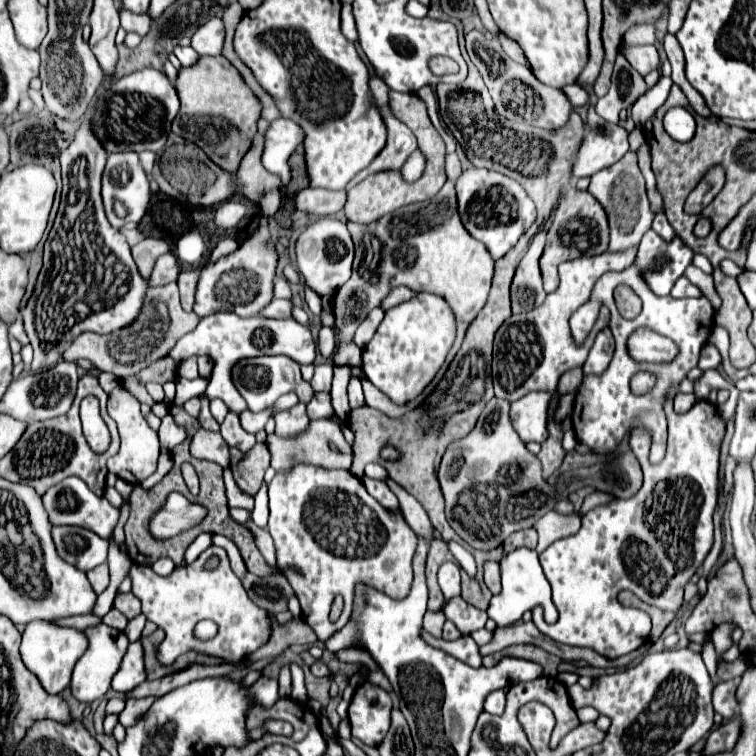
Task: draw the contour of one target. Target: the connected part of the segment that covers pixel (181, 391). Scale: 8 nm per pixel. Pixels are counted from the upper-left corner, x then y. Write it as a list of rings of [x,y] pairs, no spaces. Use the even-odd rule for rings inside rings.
[[[181,377],[178,378],[175,383],[176,395],[173,403],[177,406],[183,406],[190,398],[197,397],[202,394],[204,390],[206,390],[206,384],[208,384],[208,380],[202,380],[202,378],[198,377],[189,381]]]

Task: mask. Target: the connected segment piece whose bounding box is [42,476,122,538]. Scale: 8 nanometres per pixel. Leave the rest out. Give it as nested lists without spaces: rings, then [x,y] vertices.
[[[70,476],[64,478],[62,482],[58,482],[56,486],[52,486],[44,496],[42,496],[44,508],[50,516],[52,524],[68,524],[68,526],[80,526],[80,528],[88,528],[92,532],[96,532],[100,538],[110,538],[110,534],[114,532],[114,528],[118,526],[120,514],[122,510],[112,506],[106,496],[98,496],[94,494],[80,478]]]

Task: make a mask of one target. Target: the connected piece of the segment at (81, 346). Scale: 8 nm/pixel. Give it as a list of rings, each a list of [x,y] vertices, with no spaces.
[[[166,284],[160,288],[150,288],[146,294],[146,302],[144,308],[138,316],[138,320],[128,326],[122,328],[114,334],[108,336],[100,336],[100,334],[80,334],[70,348],[64,352],[66,360],[90,360],[98,370],[102,372],[112,372],[118,380],[124,380],[128,376],[136,376],[142,372],[142,368],[150,366],[150,362],[156,362],[164,356],[170,354],[170,350],[174,348],[174,344],[184,336],[190,334],[200,322],[200,316],[196,316],[194,312],[188,314],[182,310],[180,306],[180,298],[178,298],[178,284]]]

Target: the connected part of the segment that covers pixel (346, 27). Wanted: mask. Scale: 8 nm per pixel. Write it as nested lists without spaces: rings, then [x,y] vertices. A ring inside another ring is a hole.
[[[342,4],[342,33],[350,42],[358,42],[358,33],[351,4]]]

